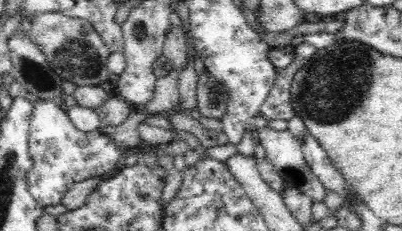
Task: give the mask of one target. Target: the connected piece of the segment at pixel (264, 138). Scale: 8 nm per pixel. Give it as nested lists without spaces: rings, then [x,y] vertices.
[[[259,128],[254,131],[255,141],[265,148],[266,159],[283,176],[289,187],[296,187],[313,202],[323,202],[325,192],[321,180],[311,171],[306,162],[301,141],[289,130],[277,131]]]

